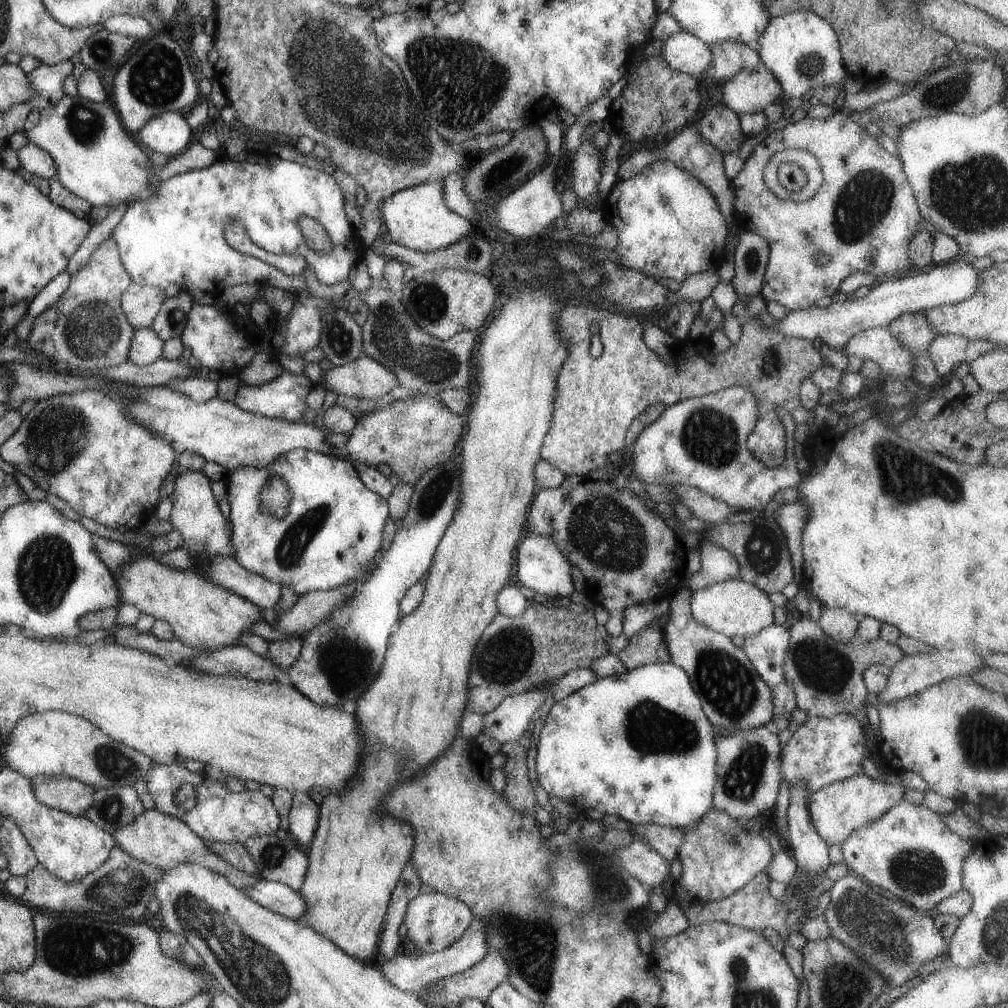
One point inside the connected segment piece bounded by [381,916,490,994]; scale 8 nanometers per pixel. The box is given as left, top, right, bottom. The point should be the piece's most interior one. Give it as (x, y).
(411, 973)

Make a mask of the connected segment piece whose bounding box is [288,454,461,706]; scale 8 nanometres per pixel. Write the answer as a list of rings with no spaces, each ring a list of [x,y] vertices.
[[[461,454],[452,455],[432,467],[415,482],[410,512],[404,517],[402,528],[394,534],[390,549],[383,552],[374,574],[368,580],[362,579],[352,598],[333,610],[331,620],[321,622],[301,636],[303,647],[299,659],[288,672],[291,685],[308,700],[324,706],[344,706],[348,700],[356,700],[378,676],[390,636],[398,628],[402,617],[400,601],[414,583],[426,576],[433,563],[436,546],[458,508],[461,488],[458,482],[454,484],[454,462],[458,478]]]

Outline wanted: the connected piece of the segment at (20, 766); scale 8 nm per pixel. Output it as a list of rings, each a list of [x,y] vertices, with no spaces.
[[[60,711],[23,716],[6,740],[6,760],[25,777],[69,776],[94,789],[134,786],[156,763],[145,754],[113,738],[84,718]]]

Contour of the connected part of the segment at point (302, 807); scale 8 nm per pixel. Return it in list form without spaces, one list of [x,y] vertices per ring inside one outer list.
[[[295,793],[287,816],[288,833],[300,846],[307,847],[312,842],[318,826],[319,806],[309,794]]]

